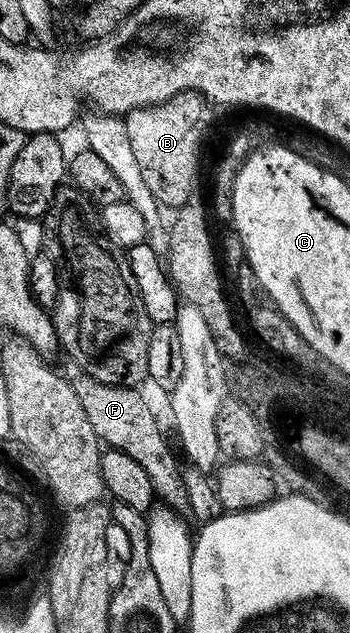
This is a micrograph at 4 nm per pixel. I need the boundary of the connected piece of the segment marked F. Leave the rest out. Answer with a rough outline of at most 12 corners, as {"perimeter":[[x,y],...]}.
{"perimeter":[[73,358],[64,378],[109,449],[141,464],[159,501],[188,500],[178,464],[137,387],[102,384]]}

